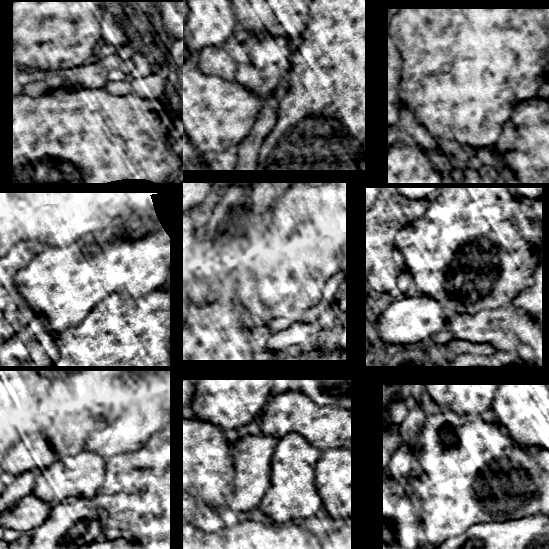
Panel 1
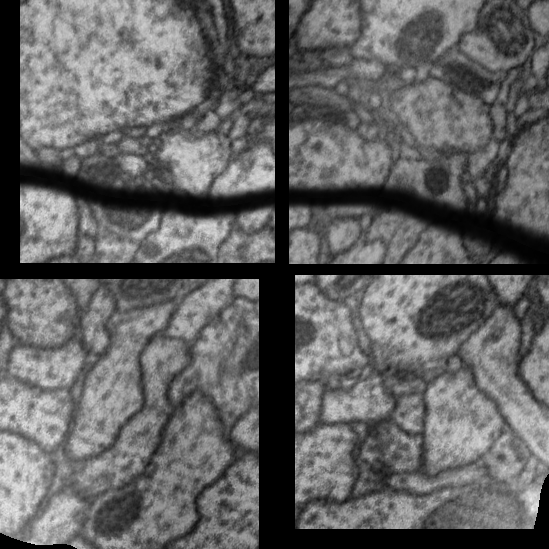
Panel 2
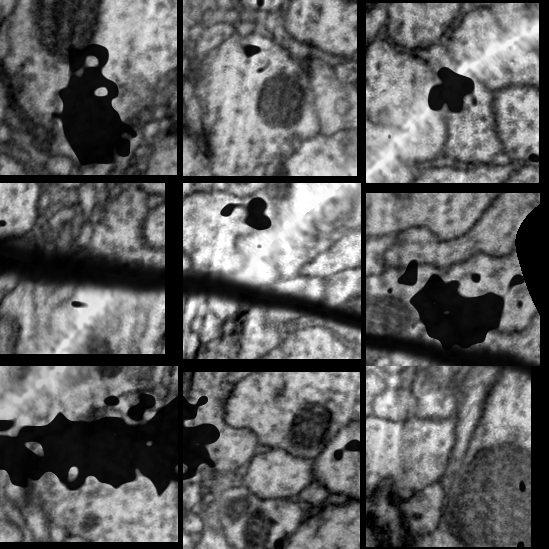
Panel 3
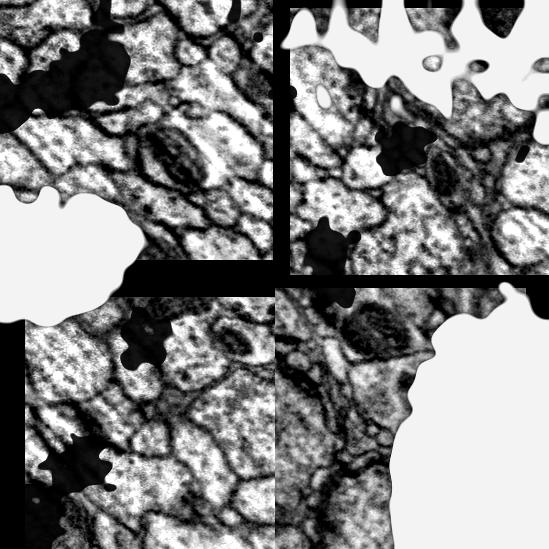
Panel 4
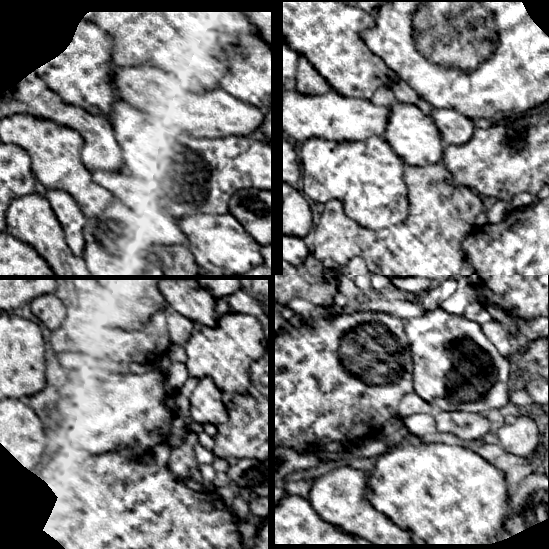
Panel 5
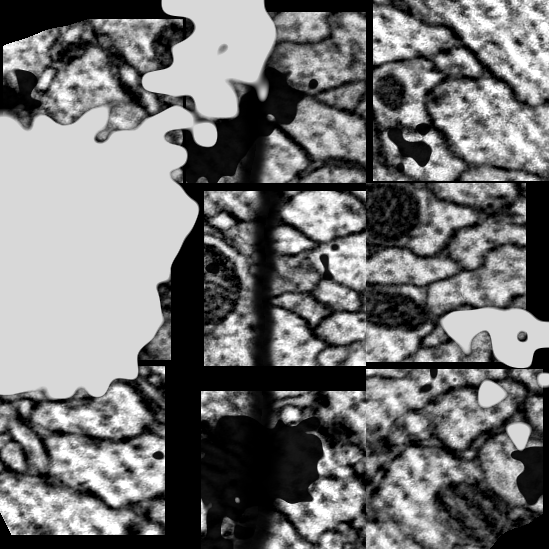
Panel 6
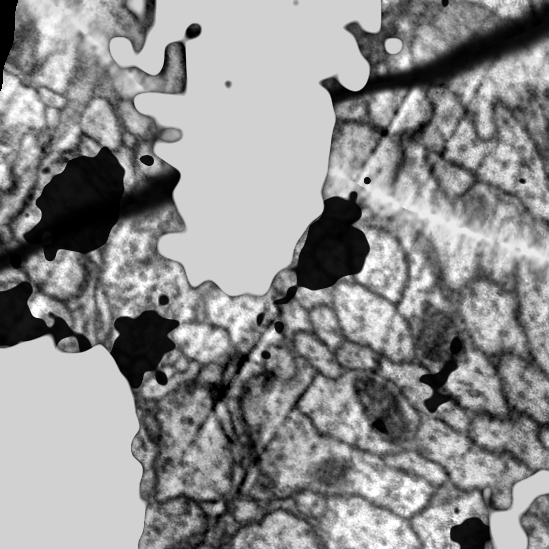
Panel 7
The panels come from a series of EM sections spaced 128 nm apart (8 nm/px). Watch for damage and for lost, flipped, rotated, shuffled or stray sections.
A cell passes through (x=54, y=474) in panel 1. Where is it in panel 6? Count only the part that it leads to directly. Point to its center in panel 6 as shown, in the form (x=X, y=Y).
(x=356, y=261)

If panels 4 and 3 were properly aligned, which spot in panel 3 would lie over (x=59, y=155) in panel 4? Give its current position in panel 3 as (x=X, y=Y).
(x=465, y=211)

